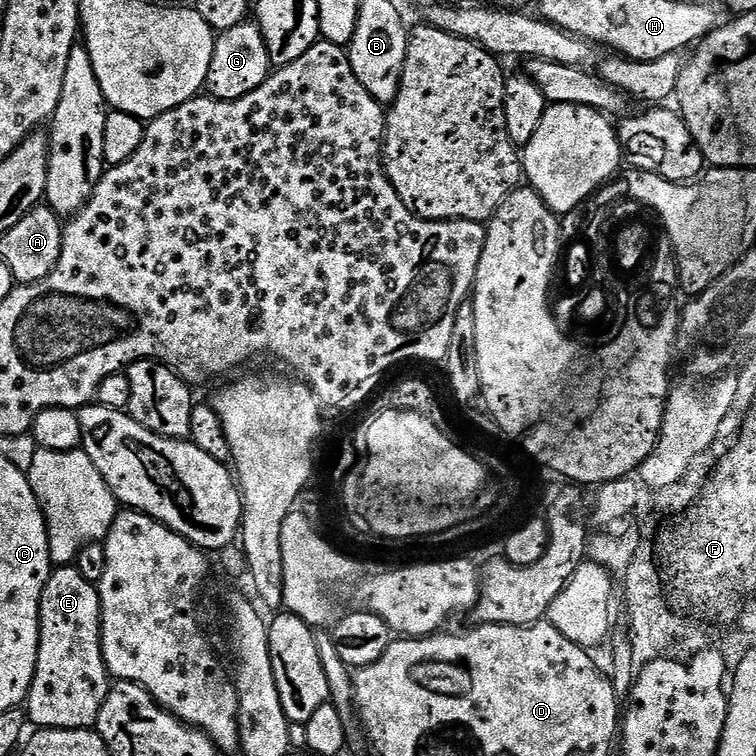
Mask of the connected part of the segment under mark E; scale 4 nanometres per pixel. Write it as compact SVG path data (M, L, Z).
M60 566L53 571L52 577L46 582L42 602L40 603L40 645L38 646L38 662L36 673L32 679L32 685L28 691L26 701L26 716L29 721L36 723L37 729L42 728L86 728L95 729L98 722L98 714L102 710L102 702L106 702L106 694L110 687L108 667L102 654L100 645L100 590L93 581L82 578L82 574L74 566Z

